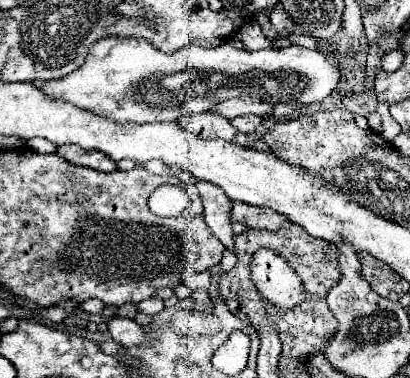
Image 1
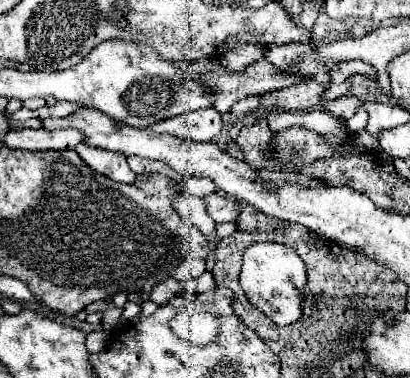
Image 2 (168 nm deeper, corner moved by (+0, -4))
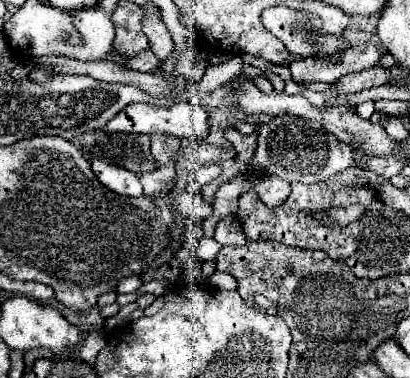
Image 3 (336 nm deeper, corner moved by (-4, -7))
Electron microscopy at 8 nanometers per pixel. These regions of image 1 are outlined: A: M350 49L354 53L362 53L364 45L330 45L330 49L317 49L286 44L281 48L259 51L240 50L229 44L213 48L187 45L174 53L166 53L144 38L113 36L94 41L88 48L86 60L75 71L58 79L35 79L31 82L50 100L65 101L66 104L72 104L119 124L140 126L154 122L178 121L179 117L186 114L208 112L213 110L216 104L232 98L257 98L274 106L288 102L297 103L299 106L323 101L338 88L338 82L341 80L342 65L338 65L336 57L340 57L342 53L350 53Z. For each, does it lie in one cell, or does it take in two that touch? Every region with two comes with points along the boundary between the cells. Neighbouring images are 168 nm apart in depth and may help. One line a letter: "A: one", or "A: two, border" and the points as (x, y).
A: one

